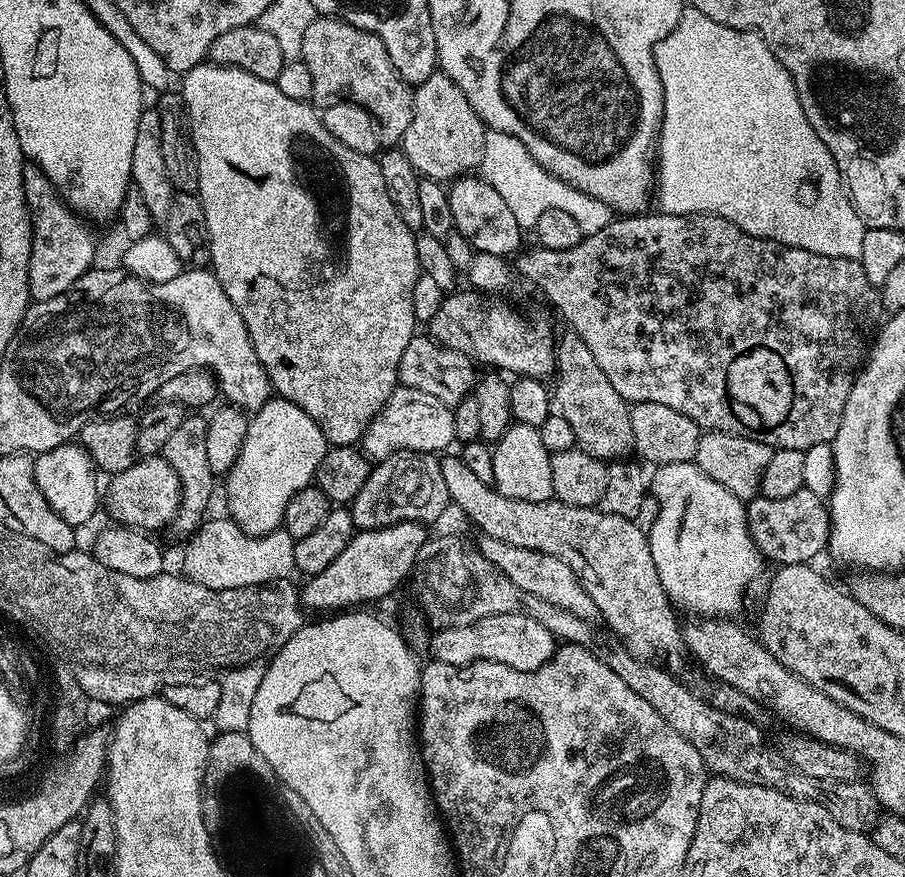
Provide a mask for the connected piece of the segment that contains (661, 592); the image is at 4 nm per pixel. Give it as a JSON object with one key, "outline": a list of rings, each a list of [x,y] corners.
{"outline":[[[459,455],[447,456],[440,460],[440,465],[449,501],[455,507],[457,504],[483,535],[562,558],[574,570],[586,594],[594,598],[603,623],[608,623],[607,627],[639,660],[652,662],[660,658],[656,656],[668,656],[682,648],[681,621],[676,621],[676,610],[658,578],[648,533],[639,528],[636,520],[606,514],[599,507],[570,506],[555,498],[548,502],[506,498],[495,486],[483,484]]]}

